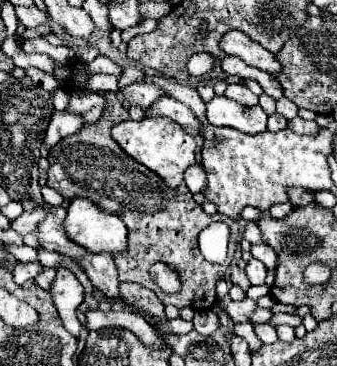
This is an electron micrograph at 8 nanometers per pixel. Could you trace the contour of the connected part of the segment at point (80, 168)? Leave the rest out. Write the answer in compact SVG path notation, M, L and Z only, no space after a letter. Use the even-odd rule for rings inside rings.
M108 92L104 96L106 112L102 114L102 120L84 126L82 132L68 136L50 150L46 184L58 190L66 200L72 200L76 196L90 198L102 210L122 218L128 228L128 248L118 260L114 260L120 282L136 282L150 288L162 300L162 304L174 304L176 308L190 306L192 310L210 310L216 302L216 282L226 278L230 266L204 260L198 250L198 234L212 222L224 222L230 228L228 258L234 258L234 250L240 240L238 224L222 214L204 214L200 204L194 202L190 190L184 184L178 188L168 188L154 172L122 152L122 148L112 140L110 130L112 126L124 122L128 118L128 112L116 98L116 92ZM156 262L164 262L178 272L182 282L180 292L166 294L160 290L160 286L150 276L150 266Z

